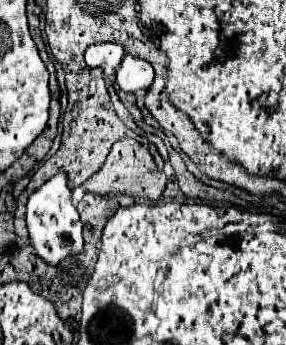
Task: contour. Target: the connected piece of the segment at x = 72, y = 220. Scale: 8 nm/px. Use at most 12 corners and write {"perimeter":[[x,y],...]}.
{"perimeter":[[58,173],[28,199],[36,255],[82,253],[82,223]]}

